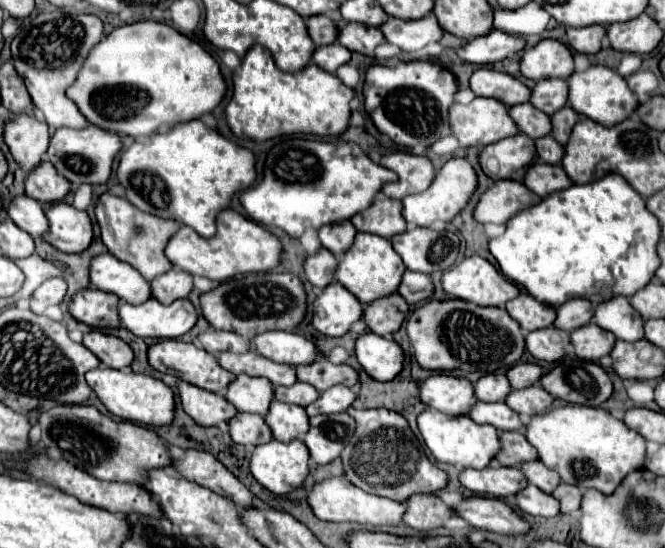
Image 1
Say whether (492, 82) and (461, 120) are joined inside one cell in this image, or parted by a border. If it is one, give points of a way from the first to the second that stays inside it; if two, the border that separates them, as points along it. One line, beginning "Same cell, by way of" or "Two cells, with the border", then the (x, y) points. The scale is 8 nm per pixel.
Two cells, with the border (475, 96), (498, 99), (498, 101), (501, 101), (502, 103), (504, 103), (504, 105), (507, 105), (509, 108)

